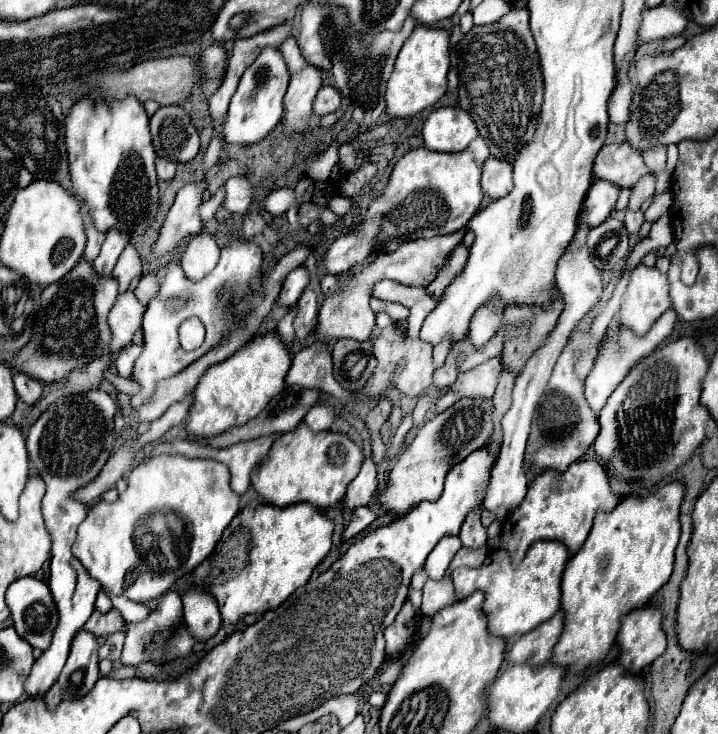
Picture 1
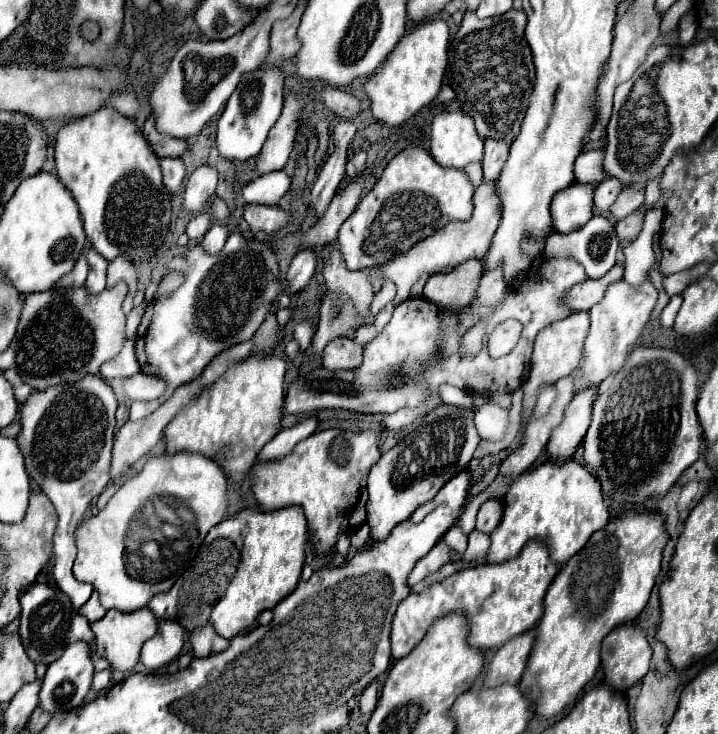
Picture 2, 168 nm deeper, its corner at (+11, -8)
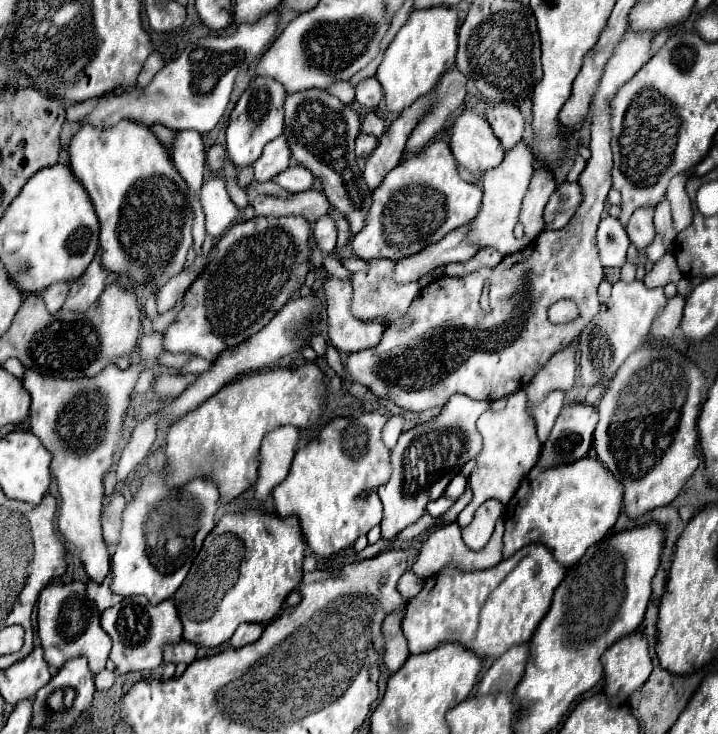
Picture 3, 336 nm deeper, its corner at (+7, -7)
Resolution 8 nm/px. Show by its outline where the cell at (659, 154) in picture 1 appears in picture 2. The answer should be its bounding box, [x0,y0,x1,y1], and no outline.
[645,180,661,208]

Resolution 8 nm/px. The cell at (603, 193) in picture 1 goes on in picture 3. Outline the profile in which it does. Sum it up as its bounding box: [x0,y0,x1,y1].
[545,183,583,229]

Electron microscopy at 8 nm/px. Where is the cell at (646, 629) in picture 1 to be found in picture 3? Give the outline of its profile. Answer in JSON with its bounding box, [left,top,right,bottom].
[603,633,653,705]

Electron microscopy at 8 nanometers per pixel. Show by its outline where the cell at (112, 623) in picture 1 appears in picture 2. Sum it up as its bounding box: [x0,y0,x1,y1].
[91,608,159,672]

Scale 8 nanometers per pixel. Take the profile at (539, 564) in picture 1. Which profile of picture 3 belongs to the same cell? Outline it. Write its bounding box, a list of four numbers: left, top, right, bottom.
[401,543,565,659]

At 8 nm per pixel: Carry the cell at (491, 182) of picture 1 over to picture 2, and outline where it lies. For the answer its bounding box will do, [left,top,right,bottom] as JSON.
[483,140,511,180]

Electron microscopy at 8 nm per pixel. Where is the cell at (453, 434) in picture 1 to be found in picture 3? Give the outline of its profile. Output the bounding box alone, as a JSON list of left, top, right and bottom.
[379,395,489,539]

